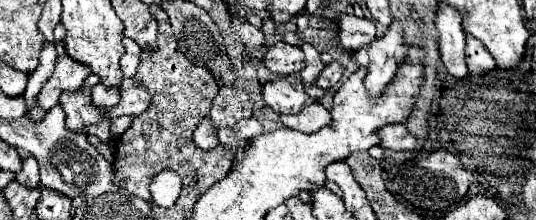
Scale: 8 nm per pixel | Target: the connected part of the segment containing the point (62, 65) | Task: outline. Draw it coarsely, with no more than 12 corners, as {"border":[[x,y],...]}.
{"border":[[62,42],[54,72],[42,84],[30,120],[42,122],[62,92],[76,92],[88,66],[68,58]]}

